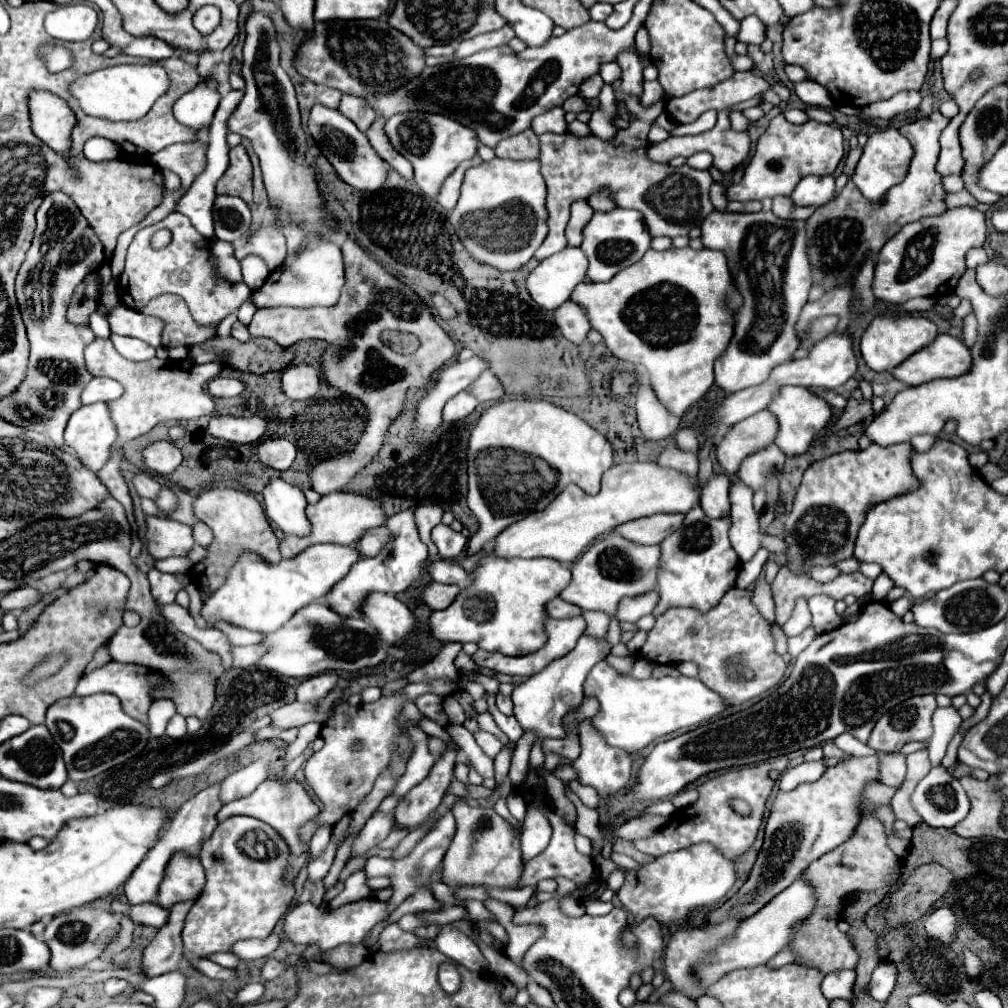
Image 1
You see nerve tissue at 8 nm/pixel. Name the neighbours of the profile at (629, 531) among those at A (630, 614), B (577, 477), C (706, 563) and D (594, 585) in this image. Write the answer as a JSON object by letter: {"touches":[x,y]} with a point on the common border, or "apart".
{"A":"apart","B":"apart","C":{"touches":[674,530]},"D":{"touches":[632,542]}}

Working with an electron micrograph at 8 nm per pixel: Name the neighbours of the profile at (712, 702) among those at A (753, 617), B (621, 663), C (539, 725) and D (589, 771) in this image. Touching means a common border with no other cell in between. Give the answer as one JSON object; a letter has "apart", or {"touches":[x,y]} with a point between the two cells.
{"A":{"touches":[713,689]},"B":{"touches":[614,668]},"C":{"touches":[587,675]},"D":{"touches":[607,741]}}

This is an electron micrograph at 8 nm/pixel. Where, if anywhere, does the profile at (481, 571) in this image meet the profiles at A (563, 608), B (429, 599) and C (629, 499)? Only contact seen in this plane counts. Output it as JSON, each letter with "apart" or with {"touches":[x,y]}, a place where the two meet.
{"A":{"touches":[547,602]},"B":{"touches":[449,605]},"C":{"touches":[528,557]}}

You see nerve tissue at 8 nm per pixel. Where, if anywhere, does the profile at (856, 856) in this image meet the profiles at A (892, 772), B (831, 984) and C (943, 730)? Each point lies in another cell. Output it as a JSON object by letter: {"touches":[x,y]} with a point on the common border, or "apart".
{"A":{"touches":[903,779]},"B":{"touches":[839,969]},"C":{"touches":[929,757]}}

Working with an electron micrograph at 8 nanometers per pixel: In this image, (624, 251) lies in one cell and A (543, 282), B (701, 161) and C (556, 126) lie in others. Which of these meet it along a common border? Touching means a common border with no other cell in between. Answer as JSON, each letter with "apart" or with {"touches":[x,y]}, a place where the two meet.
{"A":{"touches":[587,261]},"B":"apart","C":"apart"}

